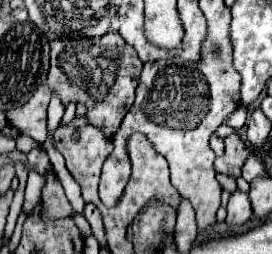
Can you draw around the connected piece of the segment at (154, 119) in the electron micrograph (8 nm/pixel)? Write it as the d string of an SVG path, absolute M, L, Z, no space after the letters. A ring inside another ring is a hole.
M206 46L206 56L202 54L198 62L160 60L144 64L140 84L136 88L136 102L114 134L114 150L102 168L100 200L106 206L116 206L122 196L122 190L130 178L128 138L134 132L142 132L168 161L172 186L194 206L198 230L214 226L222 188L216 180L216 154L210 150L208 138L240 104L240 74L236 74L232 68L230 54L224 52L222 56L222 60L214 60Z

